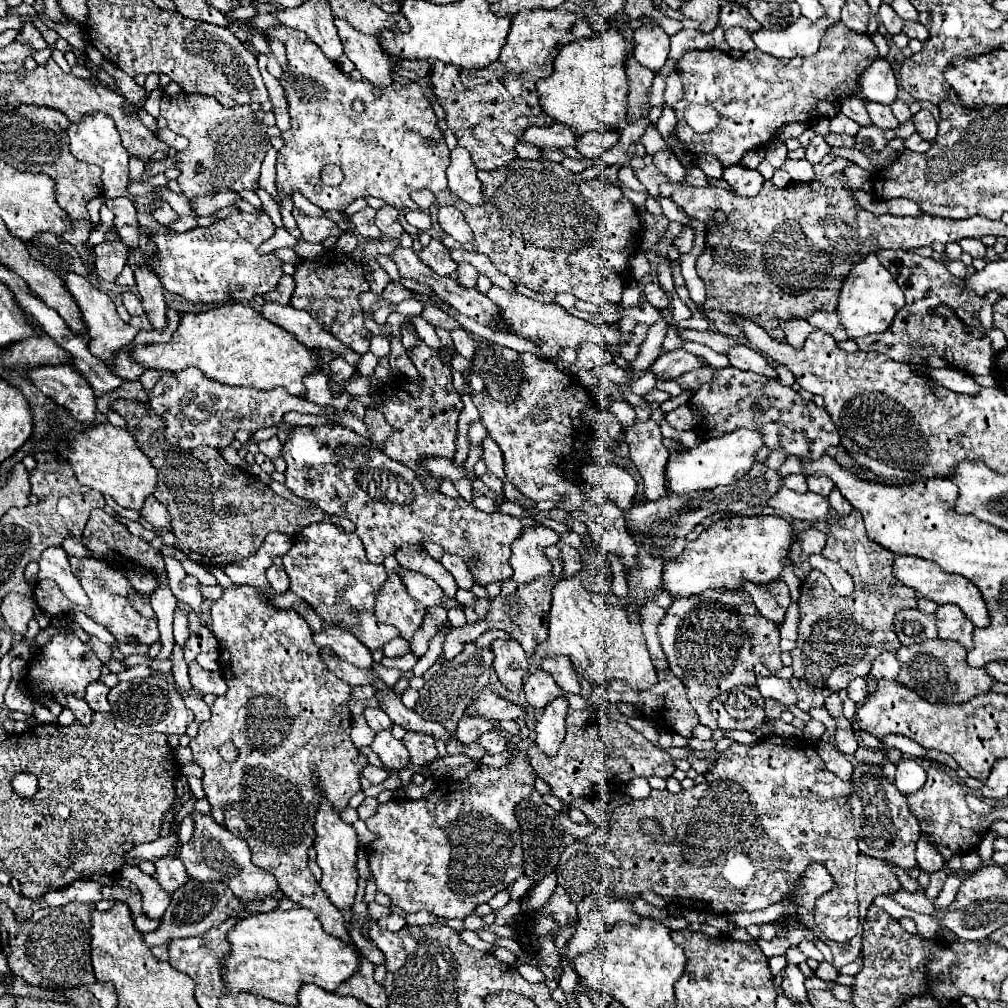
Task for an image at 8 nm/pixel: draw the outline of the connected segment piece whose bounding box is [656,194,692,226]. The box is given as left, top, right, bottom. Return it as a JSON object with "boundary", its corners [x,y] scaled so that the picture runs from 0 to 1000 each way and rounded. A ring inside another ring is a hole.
{"boundary":[[[655,192],[651,198],[653,198],[653,202],[657,204],[657,208],[659,208],[659,212],[661,212],[663,218],[675,220],[675,222],[679,222],[679,224],[685,224],[685,222],[687,222],[687,216],[685,216],[673,202],[669,202],[667,196],[661,196],[661,194]]]}

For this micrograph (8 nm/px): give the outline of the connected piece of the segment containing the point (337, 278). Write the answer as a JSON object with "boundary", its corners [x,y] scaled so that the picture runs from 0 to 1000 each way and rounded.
{"boundary":[[[327,248],[312,258],[302,258],[302,256],[296,258],[294,266],[296,266],[292,270],[294,286],[290,290],[288,304],[294,308],[306,310],[312,317],[315,317],[315,321],[323,329],[329,329],[331,335],[335,335],[347,347],[361,353],[367,345],[367,335],[361,325],[361,310],[359,310],[359,304],[355,302],[355,298],[357,298],[357,292],[367,286],[367,282],[361,274],[359,260],[351,258],[349,254],[345,254],[341,250]]]}

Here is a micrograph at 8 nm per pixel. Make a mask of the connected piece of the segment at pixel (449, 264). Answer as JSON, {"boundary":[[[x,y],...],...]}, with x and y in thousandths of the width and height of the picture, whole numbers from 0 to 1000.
{"boundary":[[[429,238],[427,244],[419,246],[415,250],[415,256],[425,266],[429,266],[429,270],[433,270],[435,274],[446,274],[454,266],[454,262],[446,256],[446,248],[438,240],[433,240],[433,238]]]}

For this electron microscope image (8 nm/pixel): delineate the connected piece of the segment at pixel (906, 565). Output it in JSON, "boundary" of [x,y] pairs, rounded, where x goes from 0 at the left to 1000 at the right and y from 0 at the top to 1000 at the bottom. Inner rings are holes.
{"boundary":[[[889,552],[887,569],[889,569],[889,573],[891,573],[897,581],[907,583],[911,589],[915,589],[917,593],[927,595],[929,599],[948,599],[948,601],[960,611],[960,615],[964,615],[966,621],[970,621],[970,623],[980,621],[982,611],[980,611],[980,605],[978,605],[978,601],[976,601],[974,589],[972,589],[970,583],[968,583],[966,579],[962,579],[962,575],[958,575],[956,571],[952,571],[952,569],[940,569],[940,567],[933,565],[931,560],[919,558],[919,556],[909,554],[909,552]]]}

